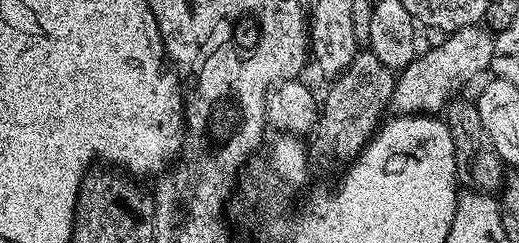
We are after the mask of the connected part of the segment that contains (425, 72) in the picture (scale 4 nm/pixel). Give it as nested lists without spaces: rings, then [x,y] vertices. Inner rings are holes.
[[[482,25],[452,30],[444,38],[447,38],[444,42],[437,43],[424,54],[422,51],[407,67],[398,71],[389,105],[392,111],[399,114],[442,111],[458,86],[473,81],[482,70],[490,67],[495,43]]]

